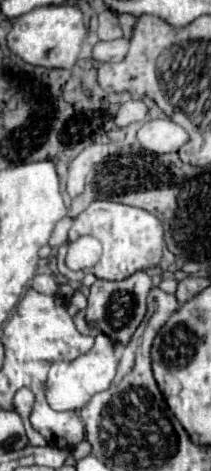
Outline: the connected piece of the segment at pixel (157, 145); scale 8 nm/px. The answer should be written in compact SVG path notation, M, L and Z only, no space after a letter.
M170 118L150 120L138 130L138 142L142 144L142 148L156 154L176 152L186 140L188 140L186 130L172 122Z

